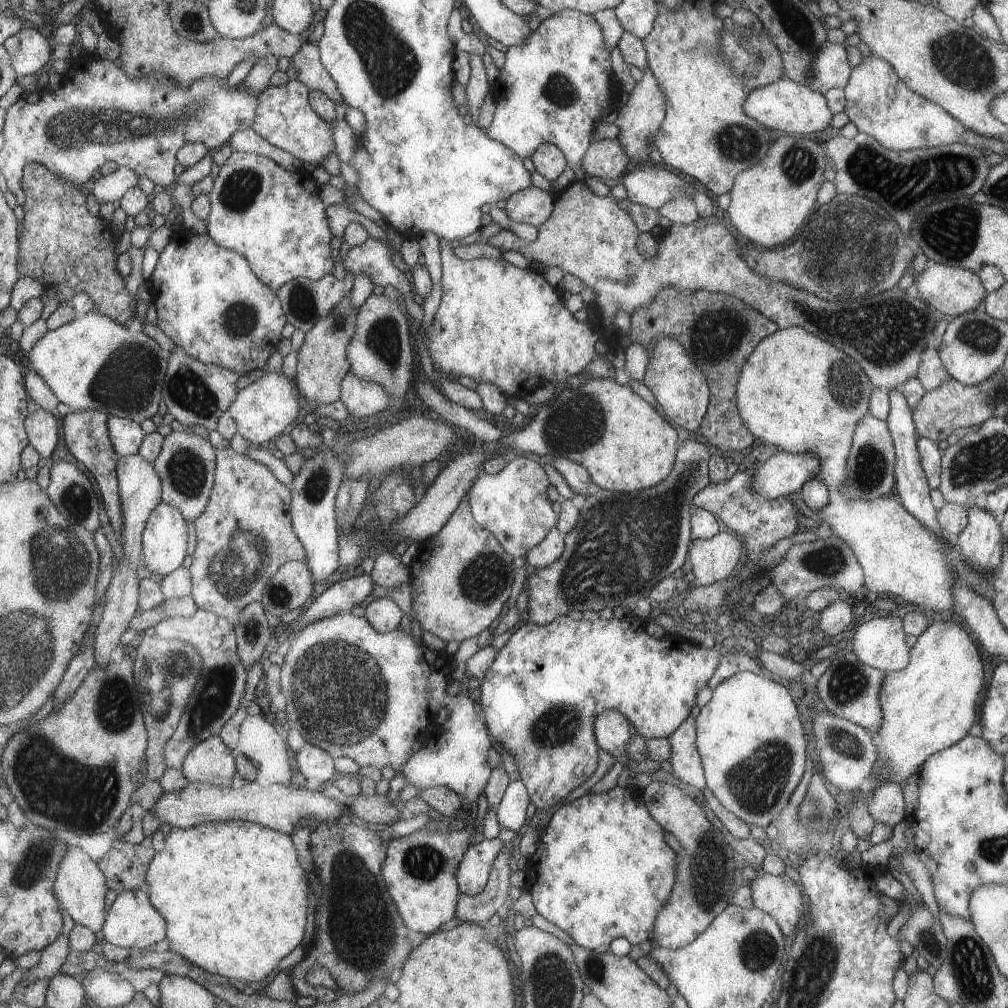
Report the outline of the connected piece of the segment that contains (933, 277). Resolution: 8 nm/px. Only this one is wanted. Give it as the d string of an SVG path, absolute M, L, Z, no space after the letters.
M928 261L925 268L923 268L923 272L917 274L915 280L912 280L910 291L917 294L941 316L946 314L950 317L975 311L979 304L984 303L987 294L977 273L967 269L948 267L944 264L935 264L932 261Z

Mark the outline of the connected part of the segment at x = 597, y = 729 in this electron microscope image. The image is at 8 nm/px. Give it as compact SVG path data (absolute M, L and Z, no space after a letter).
M603 711L593 723L597 746L617 761L624 764L627 761L625 744L629 740L629 722L620 712Z

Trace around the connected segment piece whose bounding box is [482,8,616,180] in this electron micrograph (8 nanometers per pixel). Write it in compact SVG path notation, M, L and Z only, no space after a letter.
M569 8L540 21L526 40L519 46L509 47L504 53L503 68L498 70L495 82L491 82L496 110L493 111L489 126L482 131L512 149L521 159L531 156L540 144L554 144L564 153L568 166L573 170L574 180L580 180L583 176L581 160L589 144L589 126L605 106L605 98L607 104L611 102L611 86L616 82L611 68L610 51L605 50L601 28L591 15Z

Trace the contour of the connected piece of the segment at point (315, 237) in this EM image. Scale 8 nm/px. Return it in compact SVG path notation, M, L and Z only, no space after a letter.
M231 151L212 180L212 188L208 193L210 209L205 220L206 232L221 248L244 256L261 284L268 285L273 292L293 278L305 277L314 281L331 274L329 270L333 260L329 256L329 240L332 230L327 214L323 214L327 208L323 208L309 175L303 169L296 171L281 168L276 161L266 156Z

